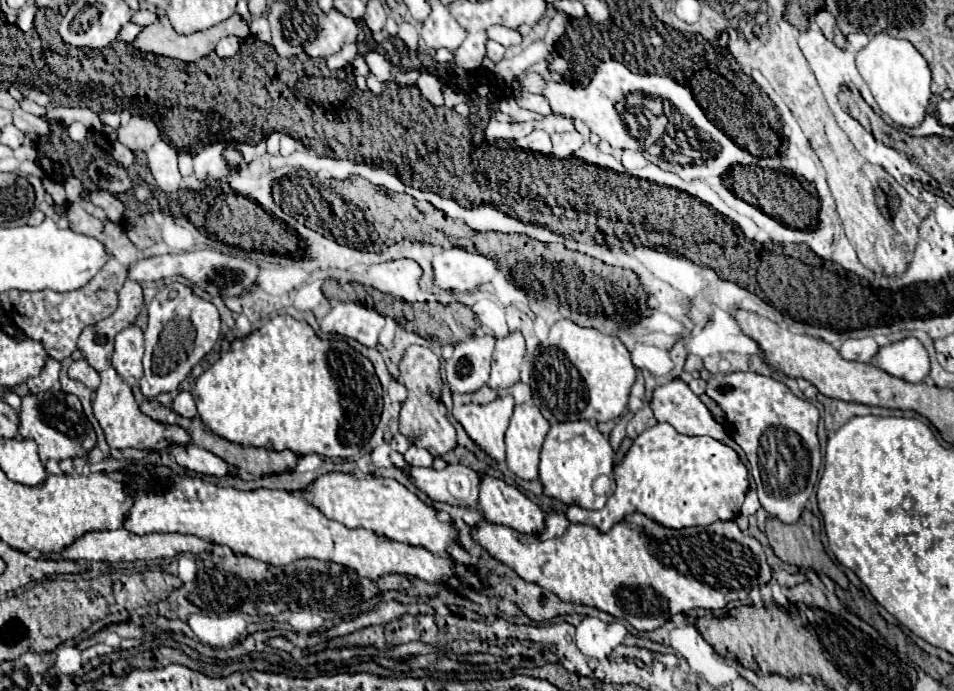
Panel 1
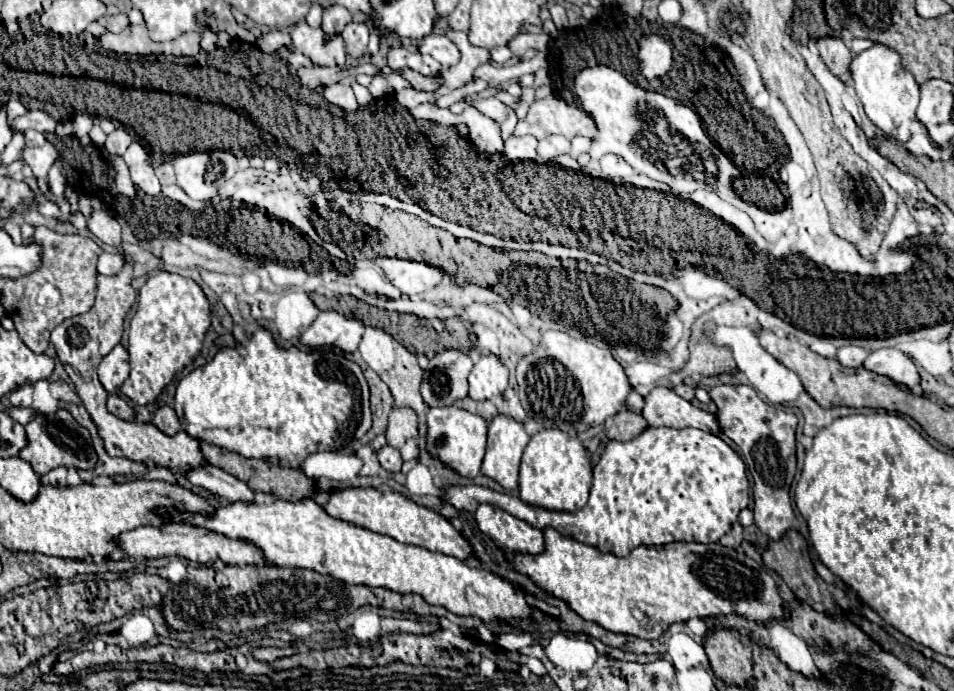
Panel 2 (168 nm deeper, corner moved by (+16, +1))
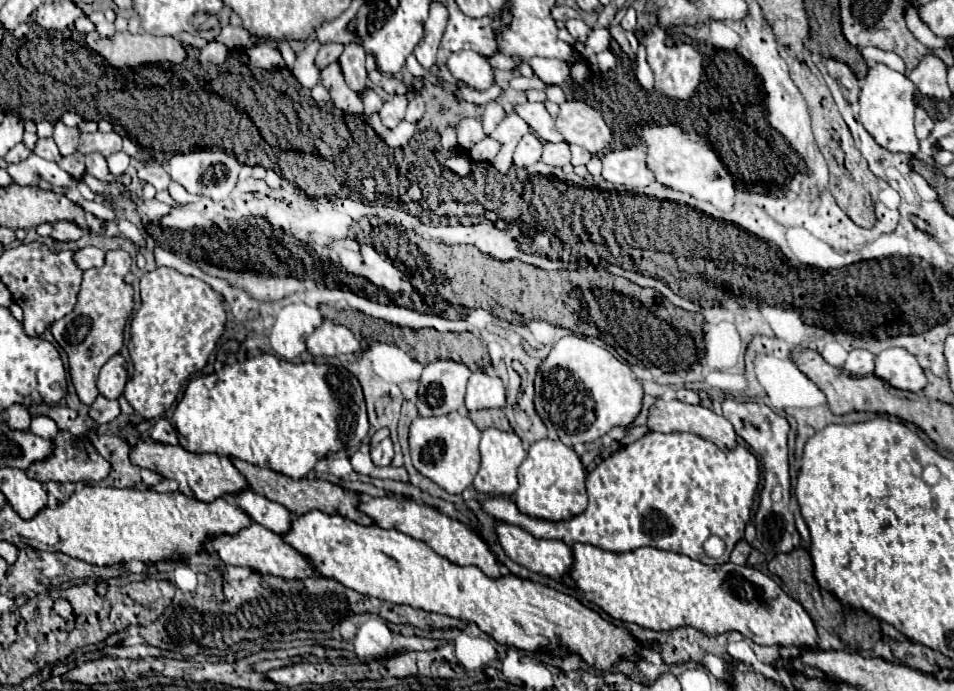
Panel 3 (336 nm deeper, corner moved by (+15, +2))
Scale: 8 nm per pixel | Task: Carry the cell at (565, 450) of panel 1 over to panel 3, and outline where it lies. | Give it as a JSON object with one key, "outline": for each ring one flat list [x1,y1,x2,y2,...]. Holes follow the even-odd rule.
{"outline":[[559,439,535,441,519,467,519,489,513,501,517,501,521,513,549,521,571,519,583,513,587,509,585,467,573,447,567,447]]}

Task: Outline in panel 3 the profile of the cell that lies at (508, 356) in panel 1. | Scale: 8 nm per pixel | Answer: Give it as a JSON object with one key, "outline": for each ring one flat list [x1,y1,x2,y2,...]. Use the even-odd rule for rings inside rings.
{"outline":[[473,371,467,385,465,405,469,411,493,409,505,405,505,387,503,381,487,371]]}

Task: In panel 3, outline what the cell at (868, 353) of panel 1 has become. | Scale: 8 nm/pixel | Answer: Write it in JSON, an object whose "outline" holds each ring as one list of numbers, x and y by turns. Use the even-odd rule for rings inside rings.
{"outline":[[865,349,849,351,849,357,845,361,845,371,849,371,851,375,871,375,873,373,873,353]]}

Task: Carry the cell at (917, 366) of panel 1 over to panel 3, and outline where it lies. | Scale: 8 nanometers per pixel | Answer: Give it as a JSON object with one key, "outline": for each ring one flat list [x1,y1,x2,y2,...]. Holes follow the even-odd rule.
{"outline":[[899,347,885,349,875,357,875,375,897,389,913,393,921,393,927,385,927,377,917,359]]}

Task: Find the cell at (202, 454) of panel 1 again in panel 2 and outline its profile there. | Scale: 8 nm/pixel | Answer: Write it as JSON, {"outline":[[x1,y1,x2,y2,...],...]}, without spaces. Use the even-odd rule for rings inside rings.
{"outline":[[202,466,192,470,190,474,186,474,186,478,194,484,194,486,202,486,206,490,216,492,218,496,226,498,230,504,232,502,254,502,254,492,238,478,234,478,232,474,216,468,216,466]]}

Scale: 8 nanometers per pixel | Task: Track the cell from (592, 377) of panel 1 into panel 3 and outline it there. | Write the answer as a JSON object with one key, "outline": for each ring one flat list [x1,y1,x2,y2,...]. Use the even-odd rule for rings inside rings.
{"outline":[[572,334,569,337,559,339,553,349,549,351,547,359,539,365,535,375,535,411,543,419,543,423,557,431,557,437,565,445,575,443,589,443,597,437,603,437,611,431,615,425,631,425,641,409,641,397,643,389,639,381,635,379,629,365,617,361,615,357,604,347,595,345,593,341,581,335]]}

